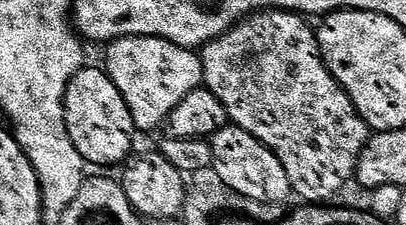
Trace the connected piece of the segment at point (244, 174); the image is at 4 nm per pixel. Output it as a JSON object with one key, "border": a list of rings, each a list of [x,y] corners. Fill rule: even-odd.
{"border":[[[228,125],[211,135],[208,142],[212,149],[213,169],[220,173],[220,181],[224,181],[228,189],[236,189],[236,193],[241,193],[243,197],[265,203],[286,203],[291,198],[288,173],[284,173],[280,157],[276,157],[276,153],[272,153],[272,149],[268,149],[259,139],[252,137],[252,133]]]}

